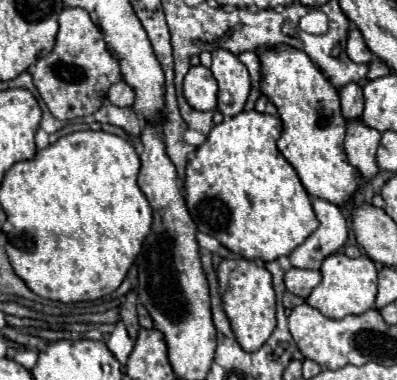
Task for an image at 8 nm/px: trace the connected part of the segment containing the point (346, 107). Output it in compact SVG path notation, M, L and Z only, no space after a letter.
M356 82L346 84L344 88L340 88L340 102L342 102L344 118L358 118L364 110L362 88Z

